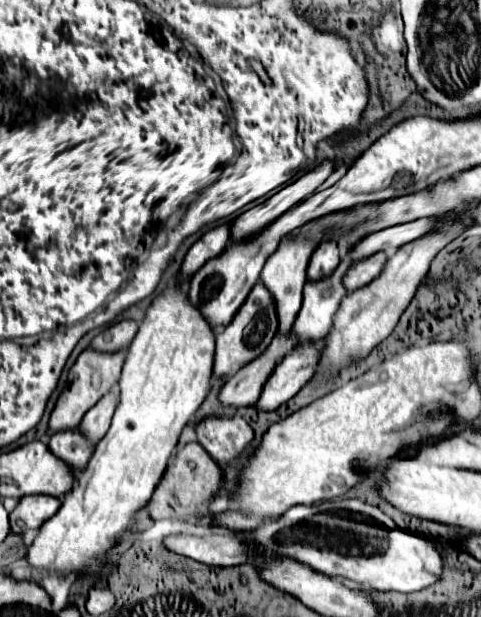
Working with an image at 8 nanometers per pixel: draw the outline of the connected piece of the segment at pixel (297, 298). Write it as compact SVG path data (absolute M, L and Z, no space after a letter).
M287 236L285 240L281 240L279 248L267 258L263 270L261 270L261 284L269 290L273 302L275 302L275 310L277 310L277 320L279 320L279 334L287 334L297 318L297 312L301 308L301 290L303 284L307 282L305 278L305 270L307 270L307 262L313 254L313 242L307 242L303 238L297 236Z

